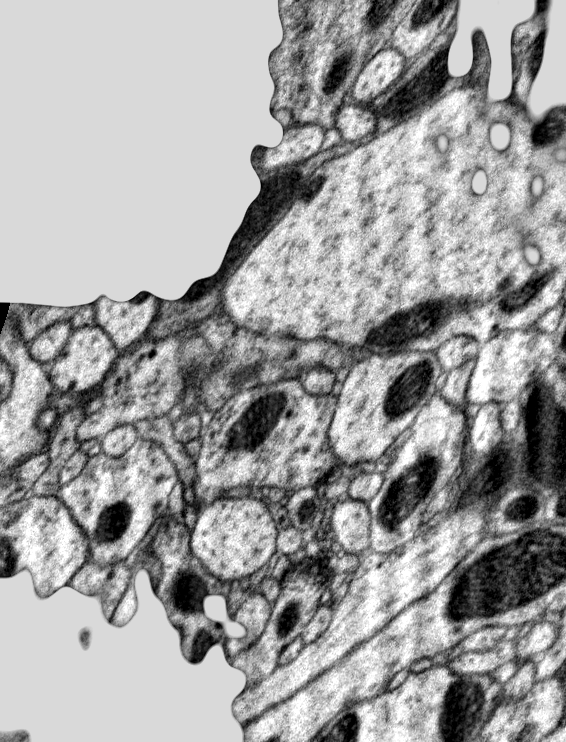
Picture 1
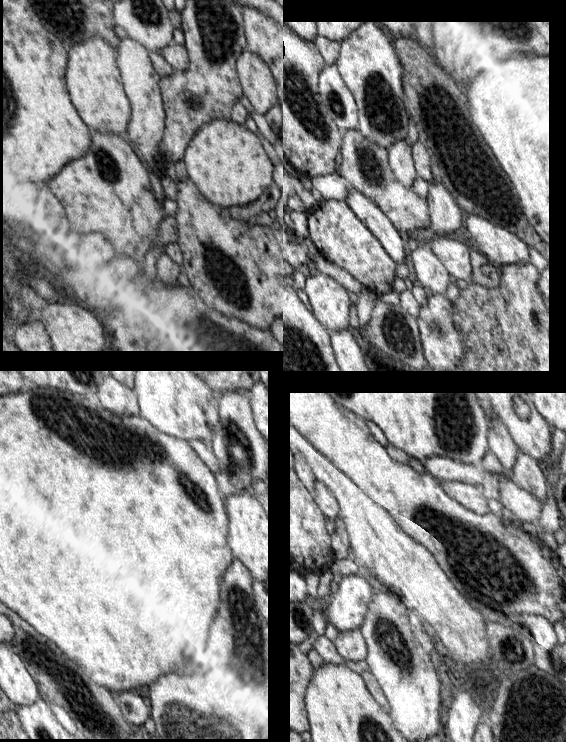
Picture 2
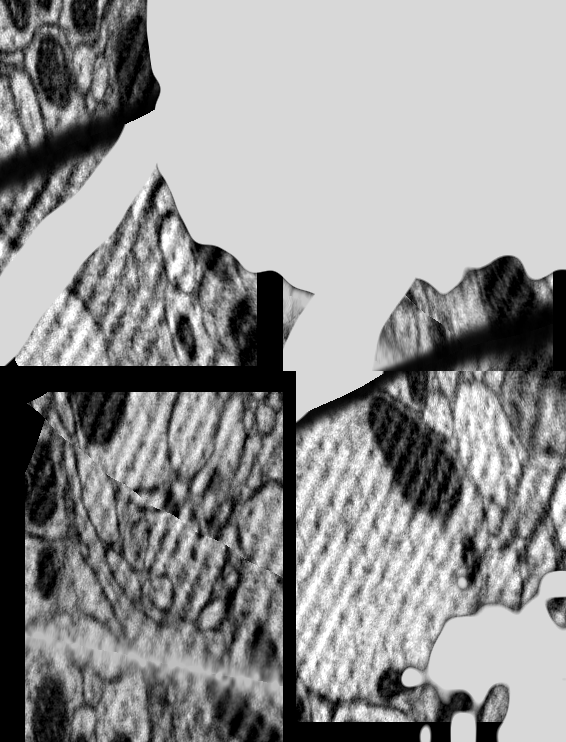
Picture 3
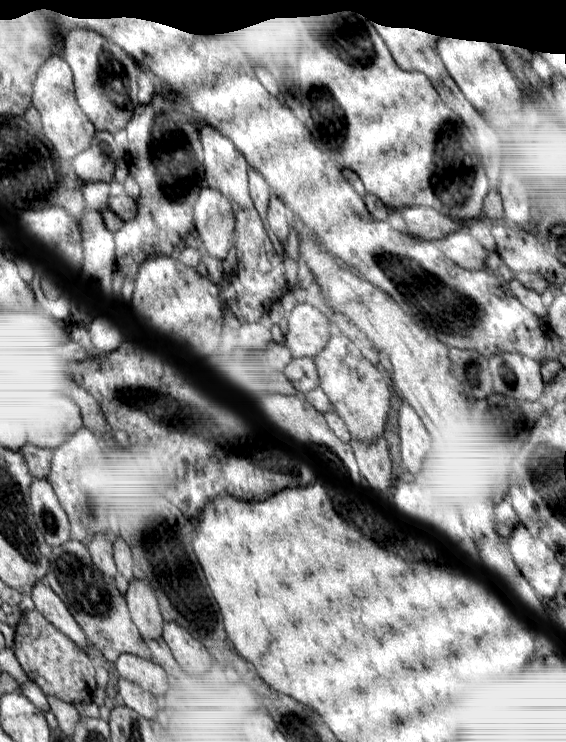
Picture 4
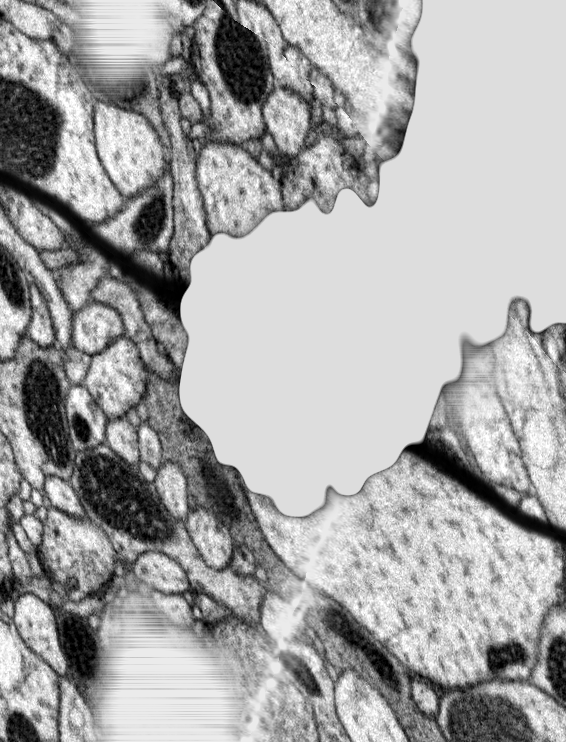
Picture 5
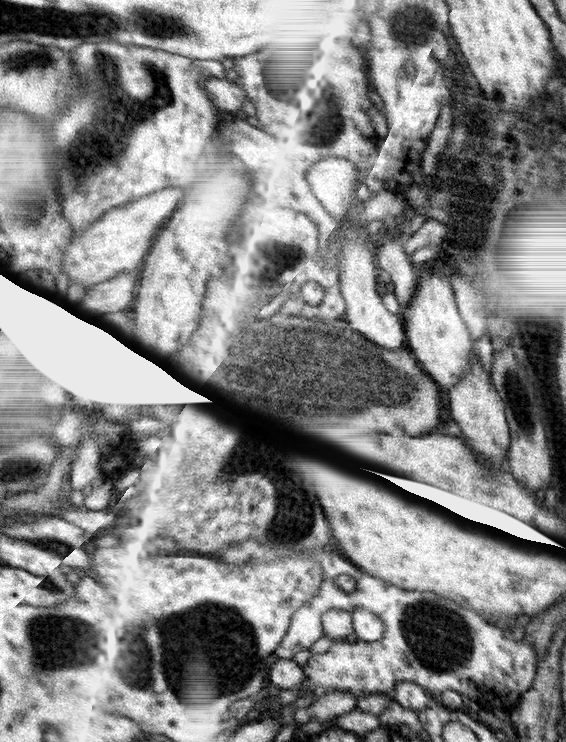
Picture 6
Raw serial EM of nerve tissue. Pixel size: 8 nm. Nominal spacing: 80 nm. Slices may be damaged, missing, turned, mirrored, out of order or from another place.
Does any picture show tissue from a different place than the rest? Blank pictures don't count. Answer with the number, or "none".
6

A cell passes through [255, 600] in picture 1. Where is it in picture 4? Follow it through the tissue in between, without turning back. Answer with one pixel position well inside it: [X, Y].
[213, 215]

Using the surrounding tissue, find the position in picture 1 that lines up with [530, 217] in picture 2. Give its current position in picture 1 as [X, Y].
[316, 180]

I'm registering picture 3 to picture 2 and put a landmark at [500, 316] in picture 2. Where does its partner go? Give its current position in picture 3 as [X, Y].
[74, 170]

